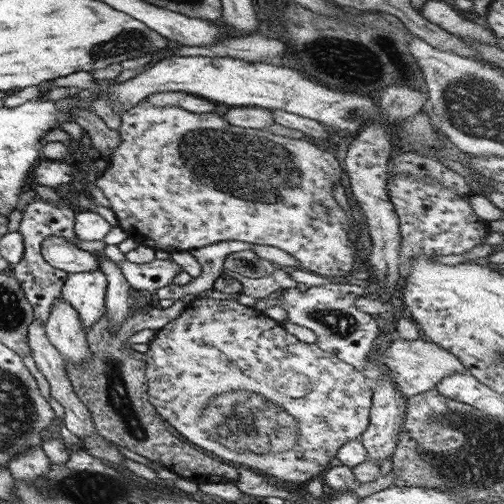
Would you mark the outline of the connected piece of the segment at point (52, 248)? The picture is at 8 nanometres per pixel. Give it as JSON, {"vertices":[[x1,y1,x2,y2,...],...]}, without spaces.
{"vertices":[[48,235,41,246,44,260,67,273,86,272,99,266,97,256,84,251,58,235]]}

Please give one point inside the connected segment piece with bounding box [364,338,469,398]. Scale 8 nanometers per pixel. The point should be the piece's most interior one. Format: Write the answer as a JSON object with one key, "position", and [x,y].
{"position":[416,366]}

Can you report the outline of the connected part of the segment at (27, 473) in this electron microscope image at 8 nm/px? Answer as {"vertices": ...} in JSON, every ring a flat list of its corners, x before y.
{"vertices":[[41,446,28,448,23,454,18,454,7,463,15,480,32,481,41,478,50,469,51,462]]}

